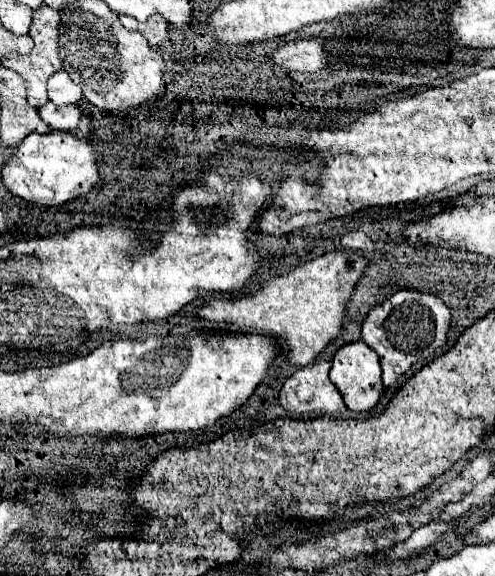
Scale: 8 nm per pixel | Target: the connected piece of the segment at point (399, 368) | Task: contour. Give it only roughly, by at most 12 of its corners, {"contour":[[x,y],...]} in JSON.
{"contour":[[407,289],[369,311],[361,337],[391,387],[447,343],[451,313]]}

